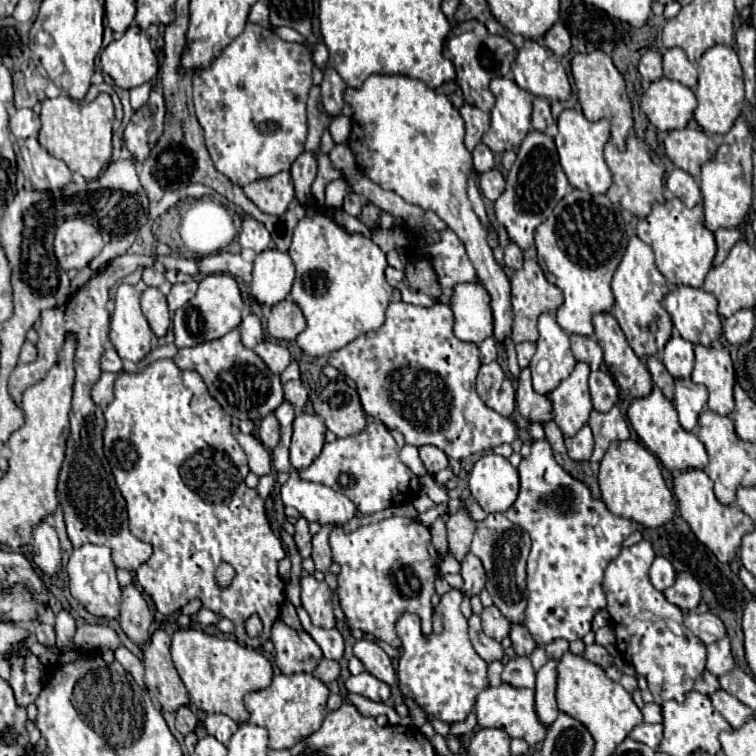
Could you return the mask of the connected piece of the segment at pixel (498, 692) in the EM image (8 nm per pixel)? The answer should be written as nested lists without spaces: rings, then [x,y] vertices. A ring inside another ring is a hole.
[[[500,684],[496,688],[488,686],[482,690],[476,698],[476,714],[478,714],[478,724],[484,728],[500,728],[506,730],[510,738],[522,738],[530,746],[538,744],[546,736],[546,726],[540,722],[534,706],[534,690],[530,688],[514,688],[510,684]]]

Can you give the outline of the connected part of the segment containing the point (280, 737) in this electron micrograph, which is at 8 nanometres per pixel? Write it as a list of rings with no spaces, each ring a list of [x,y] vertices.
[[[276,674],[270,688],[246,694],[244,704],[246,710],[250,712],[250,724],[268,728],[270,748],[284,750],[296,746],[322,726],[328,694],[330,694],[328,688],[312,674],[292,674],[292,676]]]

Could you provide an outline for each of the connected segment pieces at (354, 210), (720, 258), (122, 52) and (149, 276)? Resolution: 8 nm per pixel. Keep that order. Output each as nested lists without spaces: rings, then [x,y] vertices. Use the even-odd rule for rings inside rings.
[[[346,196],[344,198],[344,212],[352,214],[352,216],[360,216],[360,206],[362,206],[362,198],[358,196]]]
[[[734,228],[734,230],[716,230],[716,232],[714,232],[714,236],[716,236],[718,252],[716,252],[716,256],[714,256],[712,266],[716,268],[716,266],[720,266],[720,264],[726,260],[726,256],[728,256],[730,248],[732,248],[740,238],[742,238],[742,234]]]
[[[136,24],[102,50],[100,64],[114,84],[124,90],[142,86],[158,74],[158,58],[150,36]]]
[[[150,266],[150,268],[144,268],[144,274],[142,274],[142,280],[146,282],[146,286],[154,286],[154,288],[160,288],[166,278],[164,278],[164,272],[162,268],[156,268],[156,266]]]

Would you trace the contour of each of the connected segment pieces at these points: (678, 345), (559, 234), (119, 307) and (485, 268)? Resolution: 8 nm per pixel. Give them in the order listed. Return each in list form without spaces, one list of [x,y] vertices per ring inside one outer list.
[[[674,336],[668,344],[666,350],[662,350],[660,360],[670,372],[672,378],[690,378],[692,368],[694,368],[694,346],[680,336]]]
[[[582,190],[566,194],[552,216],[536,228],[538,262],[554,274],[556,286],[564,294],[564,304],[558,308],[556,318],[566,334],[592,338],[592,316],[612,310],[614,294],[610,282],[626,246],[628,234],[620,210],[606,196],[592,196]]]
[[[120,284],[116,290],[116,298],[114,298],[114,312],[110,318],[110,342],[114,344],[118,356],[122,360],[130,360],[130,362],[140,362],[152,346],[152,330],[140,310],[140,294],[134,290],[134,286],[130,284]]]
[[[372,74],[360,88],[346,88],[344,102],[352,108],[352,132],[348,146],[358,168],[384,190],[392,190],[408,204],[438,214],[450,230],[464,242],[480,284],[490,296],[494,312],[494,338],[502,340],[510,334],[512,306],[510,282],[492,256],[478,216],[466,196],[466,180],[472,170],[472,154],[464,148],[464,120],[452,102],[428,88],[422,80],[408,76]]]

